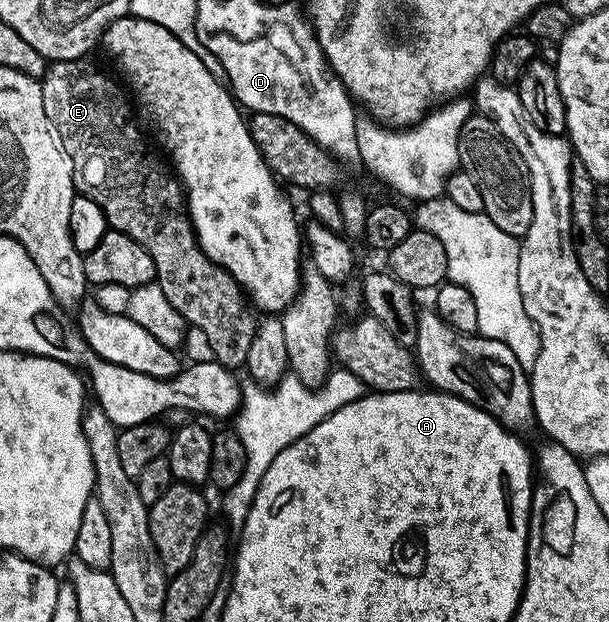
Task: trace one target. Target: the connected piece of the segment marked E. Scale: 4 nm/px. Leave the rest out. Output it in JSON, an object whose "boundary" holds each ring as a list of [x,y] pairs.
{"boundary":[[[84,57],[52,62],[41,80],[45,113],[53,121],[57,133],[61,133],[61,141],[71,158],[71,175],[75,178],[76,192],[88,195],[90,199],[97,201],[97,205],[101,205],[110,230],[133,237],[133,241],[137,241],[137,245],[141,245],[141,249],[145,249],[145,253],[153,257],[155,277],[161,293],[172,300],[183,295],[183,318],[207,338],[210,358],[223,367],[242,368],[249,357],[249,345],[253,345],[256,316],[251,316],[252,308],[239,282],[201,249],[191,224],[191,216],[187,213],[187,196],[183,185],[174,170],[164,160],[163,164],[143,144],[143,135],[139,132],[138,125],[130,119],[131,107],[127,104],[128,96],[124,88],[119,88],[101,68],[94,67],[89,60],[90,58]]]}

